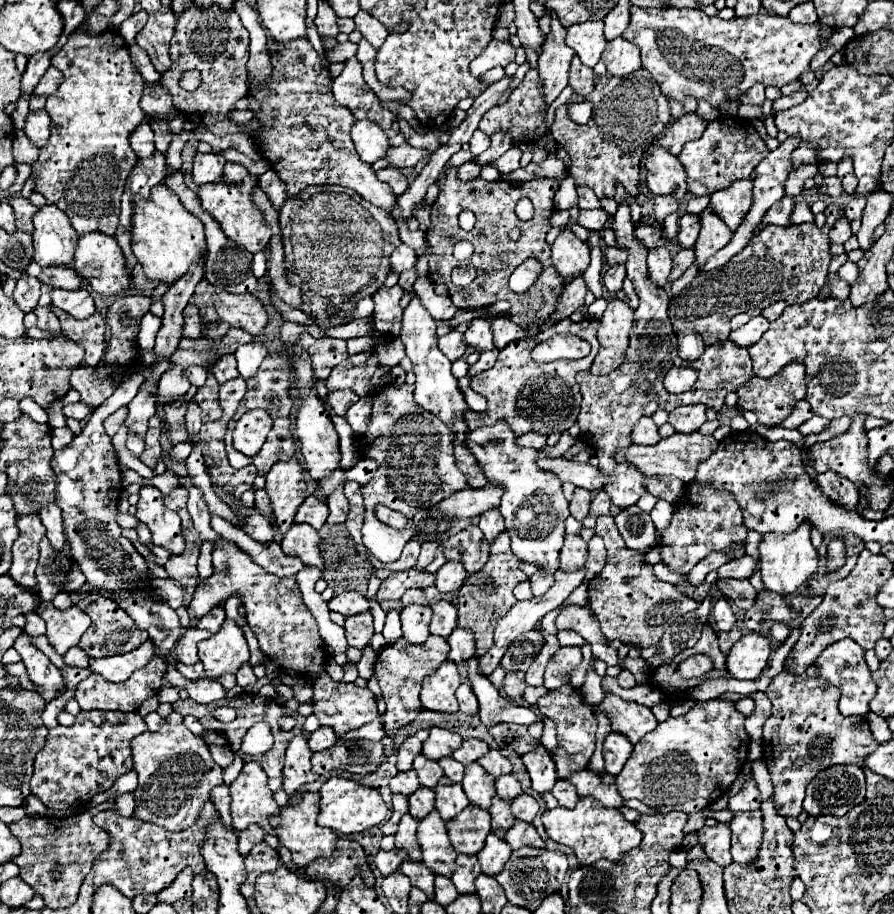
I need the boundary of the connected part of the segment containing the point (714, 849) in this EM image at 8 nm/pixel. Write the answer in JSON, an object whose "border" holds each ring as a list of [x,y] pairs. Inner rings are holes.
{"border":[[[720,822],[716,826],[704,826],[696,834],[698,834],[698,842],[704,844],[704,852],[710,860],[714,860],[718,866],[728,866],[732,862],[728,824]]]}

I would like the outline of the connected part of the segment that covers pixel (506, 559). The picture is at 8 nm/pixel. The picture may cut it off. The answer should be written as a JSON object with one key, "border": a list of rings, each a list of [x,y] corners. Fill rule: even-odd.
{"border":[[[504,532],[494,540],[490,548],[490,558],[484,568],[480,572],[470,574],[466,584],[458,592],[458,626],[474,634],[476,656],[488,652],[488,648],[492,646],[492,632],[498,620],[504,616],[504,612],[508,612],[508,608],[512,608],[512,604],[516,604],[516,598],[512,594],[514,586],[528,580],[528,576],[518,568],[518,564],[520,560],[510,550],[510,536],[508,532]]]}

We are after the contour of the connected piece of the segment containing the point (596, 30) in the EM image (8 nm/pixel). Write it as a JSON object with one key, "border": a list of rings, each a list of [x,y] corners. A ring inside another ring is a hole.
{"border":[[[582,22],[574,24],[568,28],[566,44],[578,54],[578,58],[586,66],[596,66],[600,60],[604,48],[606,48],[606,38],[604,38],[604,22]]]}

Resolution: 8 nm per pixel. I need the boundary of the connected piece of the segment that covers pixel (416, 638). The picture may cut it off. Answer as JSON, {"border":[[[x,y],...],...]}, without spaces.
{"border":[[[406,606],[400,614],[402,618],[402,632],[408,644],[422,644],[424,640],[428,640],[430,632],[428,632],[428,624],[432,618],[432,608],[430,606]]]}

